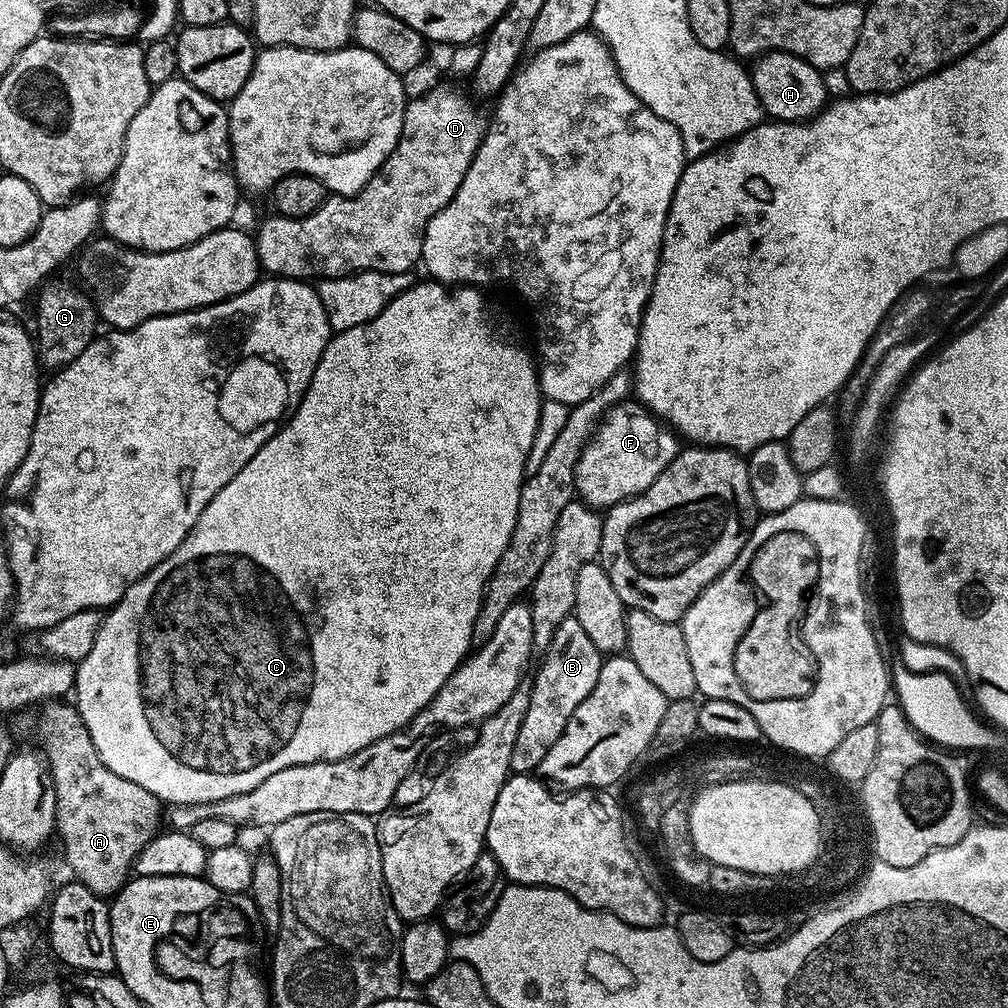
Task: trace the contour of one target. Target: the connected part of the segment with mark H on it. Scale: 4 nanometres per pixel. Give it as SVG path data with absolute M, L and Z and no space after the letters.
M765 52L751 65L752 85L760 99L760 107L772 120L803 122L811 120L829 103L828 88L821 69L789 52Z

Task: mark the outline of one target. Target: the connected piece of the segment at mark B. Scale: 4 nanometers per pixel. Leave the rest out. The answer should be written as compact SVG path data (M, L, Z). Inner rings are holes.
M570 615L554 630L554 634L550 638L550 646L542 653L541 660L544 661L541 662L536 677L530 680L532 689L530 706L526 709L526 718L522 718L522 727L518 729L518 739L514 742L514 754L510 754L510 766L512 772L516 774L535 773L540 767L542 758L546 758L550 746L554 746L554 742L558 742L558 738L562 738L562 730L566 730L566 722L570 722L570 714L574 714L574 710L578 710L582 698L586 698L586 694L590 694L590 690L594 690L594 682L598 682L602 654L596 649L594 642L590 642L586 630L582 630L582 622L578 622L575 615Z

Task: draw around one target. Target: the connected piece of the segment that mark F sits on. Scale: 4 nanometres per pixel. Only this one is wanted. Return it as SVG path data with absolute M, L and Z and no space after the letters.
M629 398L604 413L576 463L576 496L597 510L607 510L642 494L682 451L677 433Z

